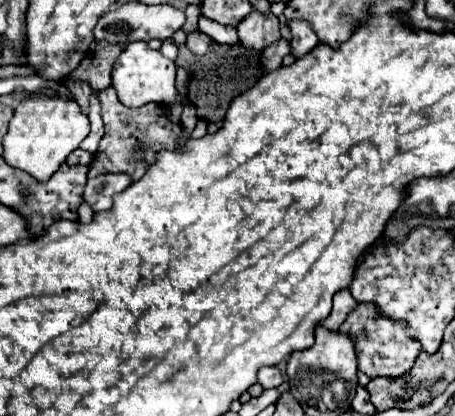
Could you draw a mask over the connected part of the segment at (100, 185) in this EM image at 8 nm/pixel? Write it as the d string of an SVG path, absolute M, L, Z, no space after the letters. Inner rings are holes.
M104 174L88 180L84 190L84 202L90 204L94 212L110 210L112 208L112 196L122 192L130 186L130 176L124 174Z

